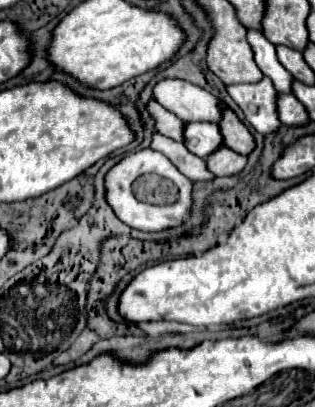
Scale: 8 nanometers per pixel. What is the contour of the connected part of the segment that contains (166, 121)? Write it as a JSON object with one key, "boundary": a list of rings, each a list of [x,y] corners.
{"boundary":[[[150,100],[146,102],[146,110],[150,114],[150,118],[154,118],[154,126],[160,134],[172,138],[172,140],[180,140],[182,142],[182,126],[184,122],[180,118],[176,118],[174,114],[168,114],[168,110],[164,110],[158,102]]]}

